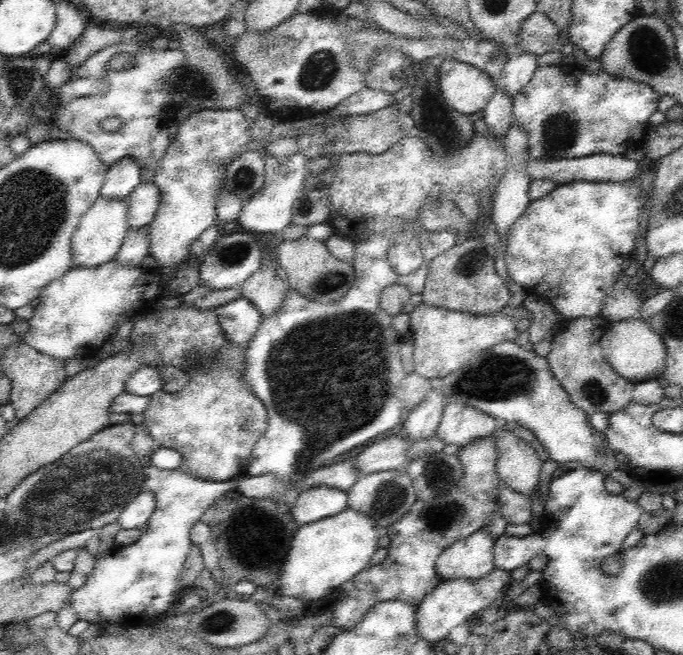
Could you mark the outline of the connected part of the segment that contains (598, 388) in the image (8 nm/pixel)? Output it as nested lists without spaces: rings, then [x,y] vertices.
[[[600,315],[578,317],[568,322],[568,326],[553,335],[552,346],[547,361],[552,373],[568,393],[570,400],[587,415],[596,412],[618,412],[632,401],[635,383],[619,376],[604,358],[599,340],[606,330],[606,322]]]

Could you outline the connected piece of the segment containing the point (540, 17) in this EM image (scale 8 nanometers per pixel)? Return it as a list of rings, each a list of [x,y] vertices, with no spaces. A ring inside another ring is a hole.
[[[538,4],[535,11],[526,18],[519,35],[525,53],[540,56],[545,52],[560,51],[563,47],[560,43],[561,33],[556,23],[544,14],[542,4]]]

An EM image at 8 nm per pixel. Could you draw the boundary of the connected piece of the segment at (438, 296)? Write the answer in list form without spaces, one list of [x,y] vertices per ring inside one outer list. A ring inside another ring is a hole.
[[[468,238],[460,246],[438,254],[428,264],[423,288],[425,304],[472,315],[496,315],[510,302],[510,290],[495,268],[495,250],[480,239]]]

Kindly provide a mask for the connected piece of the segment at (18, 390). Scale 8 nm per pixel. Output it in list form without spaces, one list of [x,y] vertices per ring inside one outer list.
[[[25,341],[14,342],[12,346],[6,348],[6,352],[2,356],[2,369],[2,375],[12,381],[9,403],[16,411],[16,418],[14,418],[12,425],[30,414],[45,398],[56,392],[67,380],[65,361],[42,354],[38,350],[34,350],[34,348],[28,346]]]

